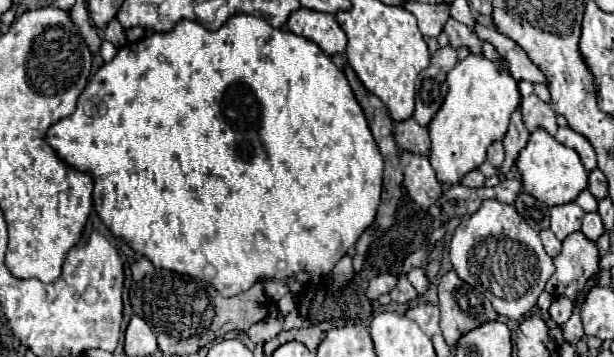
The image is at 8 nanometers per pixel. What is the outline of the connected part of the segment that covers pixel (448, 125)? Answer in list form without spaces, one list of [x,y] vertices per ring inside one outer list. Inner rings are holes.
[[[471,53],[447,73],[449,93],[429,125],[431,135],[431,165],[439,183],[453,185],[485,161],[487,147],[503,139],[509,127],[511,113],[521,105],[517,81],[509,75],[503,59],[487,59],[483,53]]]

